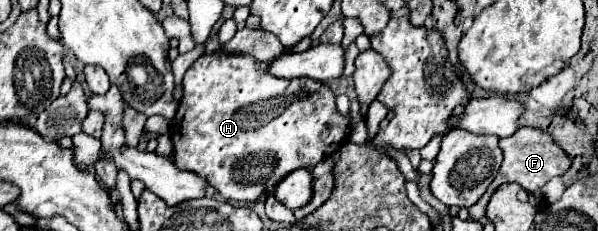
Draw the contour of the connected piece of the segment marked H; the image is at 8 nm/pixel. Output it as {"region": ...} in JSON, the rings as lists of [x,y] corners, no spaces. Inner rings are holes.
{"region":[[[214,52],[214,54],[202,54],[184,74],[184,96],[178,102],[178,112],[174,116],[174,120],[170,122],[170,134],[172,134],[172,142],[174,142],[174,162],[176,166],[180,166],[180,170],[194,170],[196,174],[200,174],[202,178],[208,178],[208,184],[214,186],[224,200],[234,200],[234,202],[256,202],[262,196],[266,198],[268,194],[274,194],[276,186],[294,170],[298,168],[314,168],[320,160],[324,160],[326,156],[334,154],[348,138],[350,138],[350,124],[352,124],[352,116],[342,116],[336,110],[336,98],[332,94],[332,90],[318,80],[312,78],[294,78],[294,80],[284,80],[278,76],[272,76],[268,72],[272,60],[266,62],[258,62],[254,60],[250,54],[226,54],[226,52]]]}

